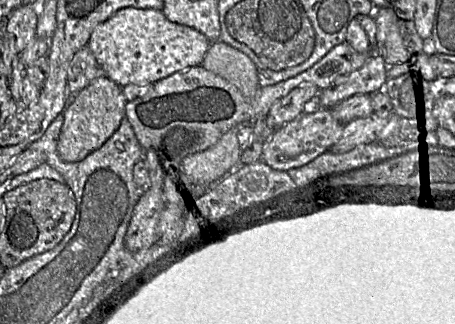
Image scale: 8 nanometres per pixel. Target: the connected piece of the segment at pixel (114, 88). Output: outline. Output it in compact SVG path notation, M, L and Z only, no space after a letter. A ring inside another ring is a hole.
M107 77L97 78L82 89L63 112L64 121L57 142L61 160L79 162L99 149L118 129L125 117L126 103L122 88Z

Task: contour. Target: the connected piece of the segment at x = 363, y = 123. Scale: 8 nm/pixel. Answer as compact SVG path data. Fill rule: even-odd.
M395 113L387 117L371 114L344 124L341 137L328 150L333 153L344 153L360 144L378 142L396 133L402 127L402 118Z

